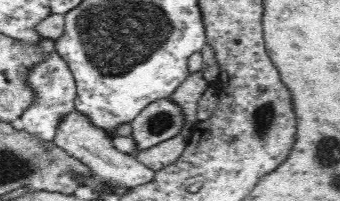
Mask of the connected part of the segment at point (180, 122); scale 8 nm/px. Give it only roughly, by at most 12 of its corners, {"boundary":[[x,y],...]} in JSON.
{"boundary":[[171,99],[141,110],[130,123],[138,151],[186,134],[183,112]]}

